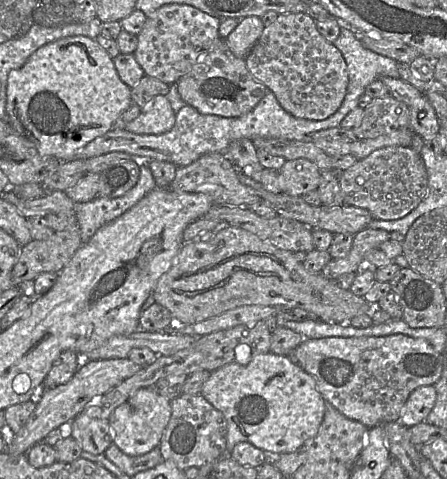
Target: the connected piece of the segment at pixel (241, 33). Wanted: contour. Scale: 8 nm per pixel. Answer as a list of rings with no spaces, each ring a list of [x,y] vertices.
[[[257,16],[240,19],[237,27],[225,39],[230,51],[238,58],[245,59],[259,40],[264,25]]]

